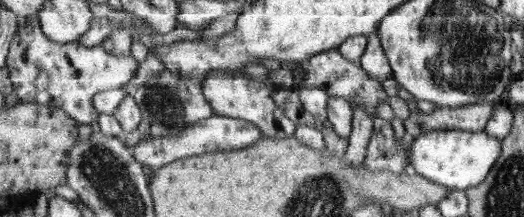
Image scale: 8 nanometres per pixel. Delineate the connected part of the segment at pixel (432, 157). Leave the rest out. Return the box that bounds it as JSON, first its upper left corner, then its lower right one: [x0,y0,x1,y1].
[411,130,500,191]

